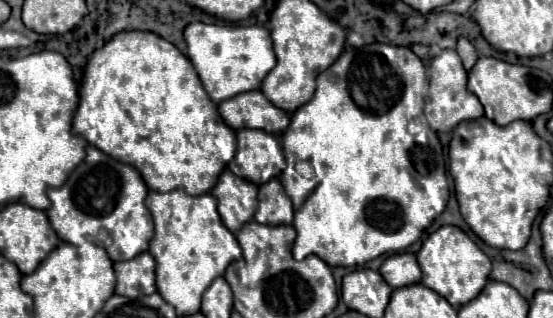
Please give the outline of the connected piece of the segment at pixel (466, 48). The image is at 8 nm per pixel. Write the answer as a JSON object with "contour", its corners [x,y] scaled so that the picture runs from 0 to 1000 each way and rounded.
{"contour":[[[828,119],[825,164],[832,170],[832,182],[835,182],[835,201],[839,201],[839,214],[843,214],[843,220],[850,220],[850,214],[861,201],[861,189],[864,189],[861,151],[857,151],[857,145],[850,138],[850,126],[843,126],[843,119]]]}

